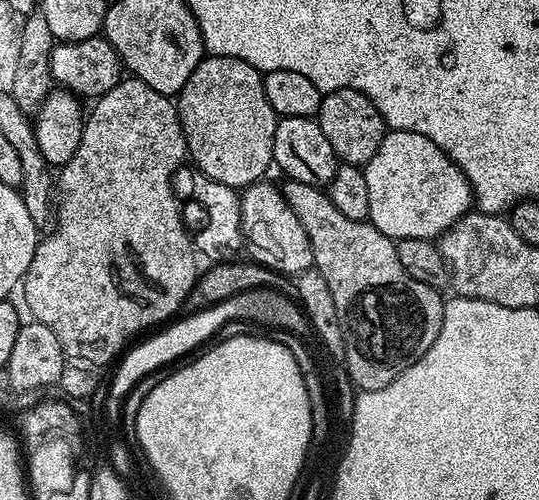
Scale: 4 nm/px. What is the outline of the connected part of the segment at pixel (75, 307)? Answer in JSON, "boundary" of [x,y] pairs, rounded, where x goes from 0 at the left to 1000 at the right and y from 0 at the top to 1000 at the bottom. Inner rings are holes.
{"boundary":[[[241,150],[221,160],[219,170],[208,174],[208,182],[200,182],[191,194],[180,196],[173,210],[174,220],[169,226],[165,220],[152,254],[148,294],[141,294],[134,318],[126,318],[126,326],[113,332],[109,346],[115,348],[106,348],[104,354],[104,448],[98,452],[98,458],[102,456],[100,466],[89,468],[87,474],[83,468],[72,480],[67,510],[59,510],[59,526],[48,548],[56,554],[52,584],[56,584],[71,634],[78,634],[82,654],[91,654],[96,670],[104,670],[104,678],[111,678],[111,694],[124,716],[139,714],[150,722],[169,722],[182,732],[197,734],[236,696],[243,678],[254,676],[258,668],[280,654],[293,654],[314,644],[343,612],[349,570],[362,570],[367,564],[367,552],[356,546],[345,562],[345,544],[349,544],[345,512],[362,494],[354,468],[351,464],[345,468],[345,450],[338,444],[338,418],[330,412],[328,398],[323,396],[321,374],[315,372],[315,360],[321,358],[323,344],[336,334],[338,320],[343,324],[349,314],[345,272],[330,236],[328,208],[317,196],[306,194],[297,182],[275,174],[275,166],[258,162],[254,154]]]}

